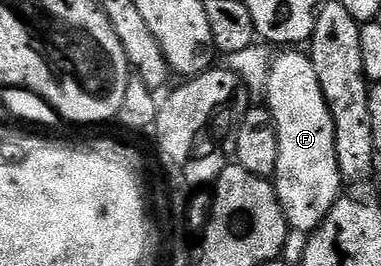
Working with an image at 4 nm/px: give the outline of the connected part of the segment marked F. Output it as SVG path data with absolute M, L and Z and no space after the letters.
M297 48L278 53L268 69L263 98L267 109L273 113L279 140L277 167L271 181L277 189L277 199L283 208L283 216L289 222L290 231L308 236L319 228L319 224L323 224L323 220L343 194L343 179L339 172L339 160L335 156L335 120L331 120L331 110L327 108L323 88L319 88L319 76L315 76L315 68L308 53Z

